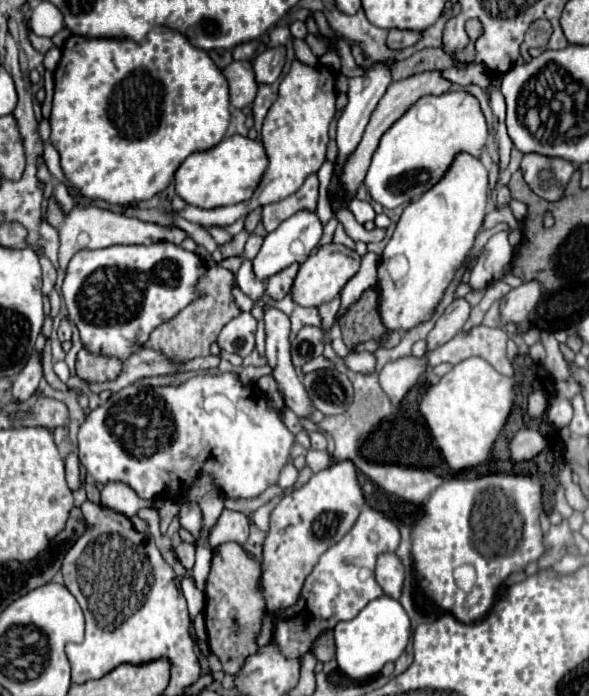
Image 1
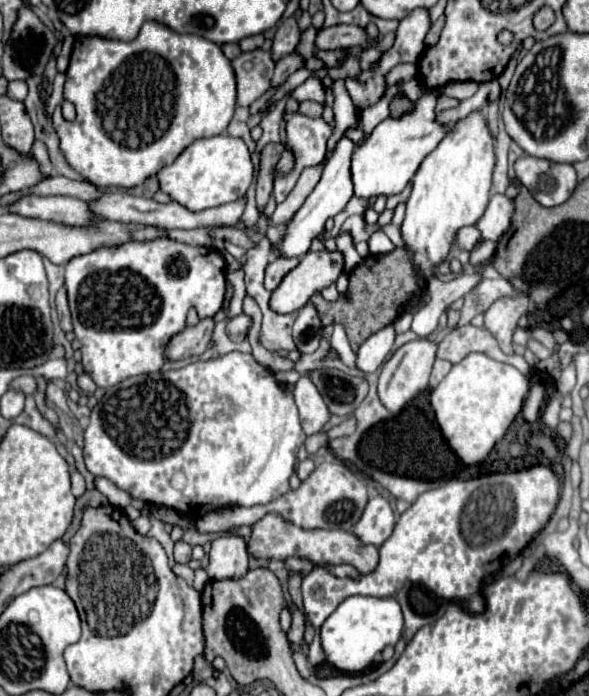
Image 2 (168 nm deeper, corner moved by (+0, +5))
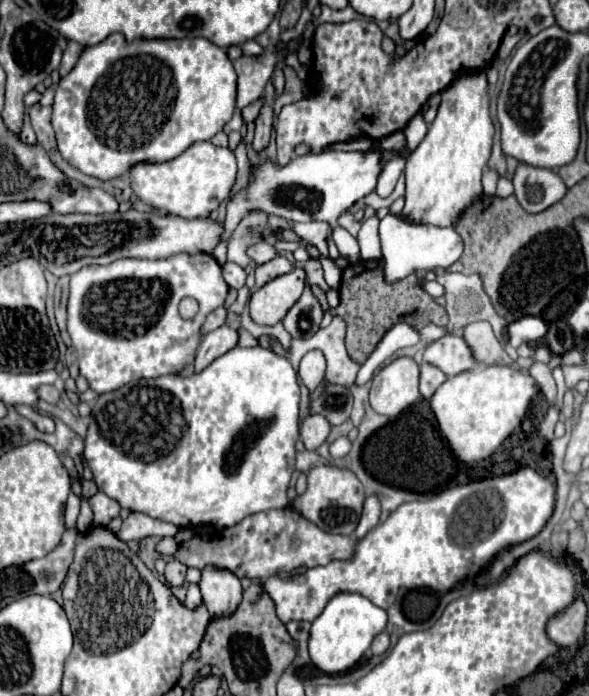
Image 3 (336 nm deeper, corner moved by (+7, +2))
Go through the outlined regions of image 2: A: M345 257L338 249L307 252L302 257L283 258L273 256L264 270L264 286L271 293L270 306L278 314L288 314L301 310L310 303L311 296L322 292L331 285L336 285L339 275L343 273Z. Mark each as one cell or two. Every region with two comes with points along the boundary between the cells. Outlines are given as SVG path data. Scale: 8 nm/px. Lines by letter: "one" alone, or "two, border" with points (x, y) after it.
A: two, border (300, 257), (296, 265), (282, 278), (272, 293)

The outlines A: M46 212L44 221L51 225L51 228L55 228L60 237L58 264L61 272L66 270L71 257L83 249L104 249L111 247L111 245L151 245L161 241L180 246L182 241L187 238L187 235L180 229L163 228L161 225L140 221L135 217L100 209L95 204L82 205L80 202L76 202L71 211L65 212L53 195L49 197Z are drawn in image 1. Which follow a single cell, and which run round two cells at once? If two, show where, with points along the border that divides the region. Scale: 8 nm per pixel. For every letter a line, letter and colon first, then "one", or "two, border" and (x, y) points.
A: one

